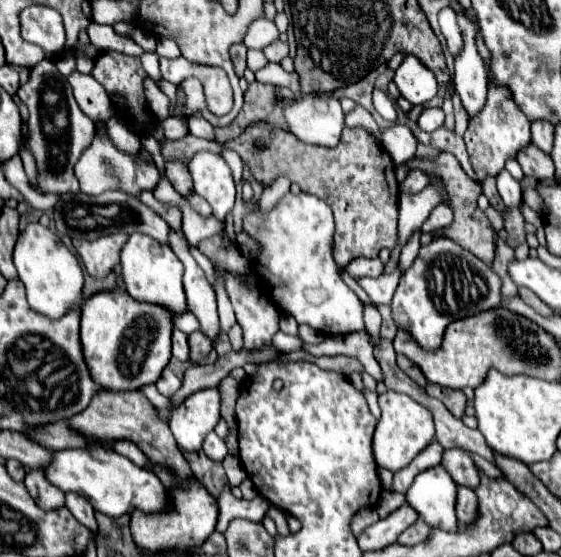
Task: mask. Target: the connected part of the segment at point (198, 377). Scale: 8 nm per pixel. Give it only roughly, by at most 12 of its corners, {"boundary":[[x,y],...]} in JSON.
{"boundary":[[229,352],[213,364],[185,370],[173,406],[219,382],[245,362],[269,362],[279,352]]}

